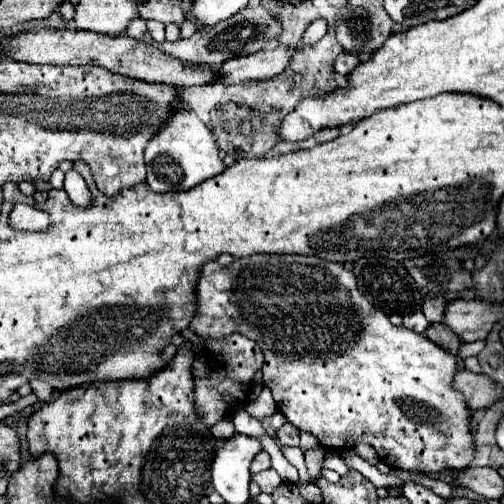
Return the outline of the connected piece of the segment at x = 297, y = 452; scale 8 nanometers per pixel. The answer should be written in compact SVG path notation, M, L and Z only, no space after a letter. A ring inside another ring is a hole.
M282 446L282 452L284 452L284 456L290 460L290 464L298 468L300 476L302 476L304 480L312 482L308 470L306 470L306 464L304 464L304 454L302 454L302 450L300 450L300 448L284 448L284 446Z

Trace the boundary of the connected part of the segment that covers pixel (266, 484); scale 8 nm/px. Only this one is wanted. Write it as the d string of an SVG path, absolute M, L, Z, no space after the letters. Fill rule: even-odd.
M268 468L268 470L264 470L264 472L254 474L252 480L254 480L256 484L260 484L262 492L266 492L266 494L272 494L272 490L276 488L276 484L282 484L282 478L278 476L278 472L276 472L274 468Z

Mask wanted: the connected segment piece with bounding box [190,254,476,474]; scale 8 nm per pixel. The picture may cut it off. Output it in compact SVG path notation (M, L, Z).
M256 254L256 256L234 260L230 266L208 262L204 264L204 270L200 274L196 296L198 296L198 310L196 310L196 316L190 328L198 336L204 336L204 338L224 338L232 332L240 332L248 336L250 340L258 342L266 358L266 364L262 368L262 384L270 388L278 410L296 428L312 432L324 448L344 450L344 448L352 448L358 442L364 442L376 450L376 454L380 456L384 464L398 468L398 470L418 472L418 474L430 474L430 472L440 472L440 470L462 470L462 468L468 468L468 464L472 462L476 454L476 446L474 446L474 438L470 430L470 408L464 396L452 386L452 380L456 376L456 358L448 354L446 350L442 350L440 346L436 346L424 334L416 334L404 326L392 326L390 318L384 312L376 310L364 298L364 294L360 294L356 286L356 276L350 270L346 270L342 264L322 260L316 256L296 256L296 254L284 254L284 256L282 254Z

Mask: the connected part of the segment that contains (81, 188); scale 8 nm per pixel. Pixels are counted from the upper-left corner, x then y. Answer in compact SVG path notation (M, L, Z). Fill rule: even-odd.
M70 170L66 174L66 180L64 180L64 190L70 198L70 202L78 208L88 208L92 204L92 194L84 182L84 178L76 172L76 170Z

